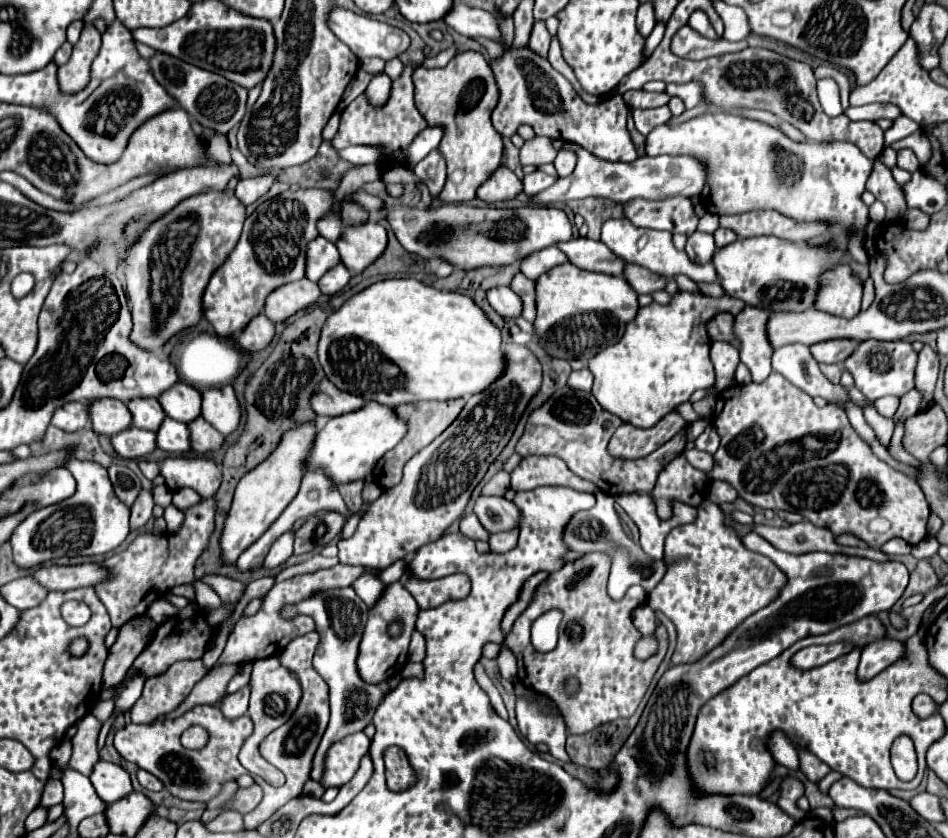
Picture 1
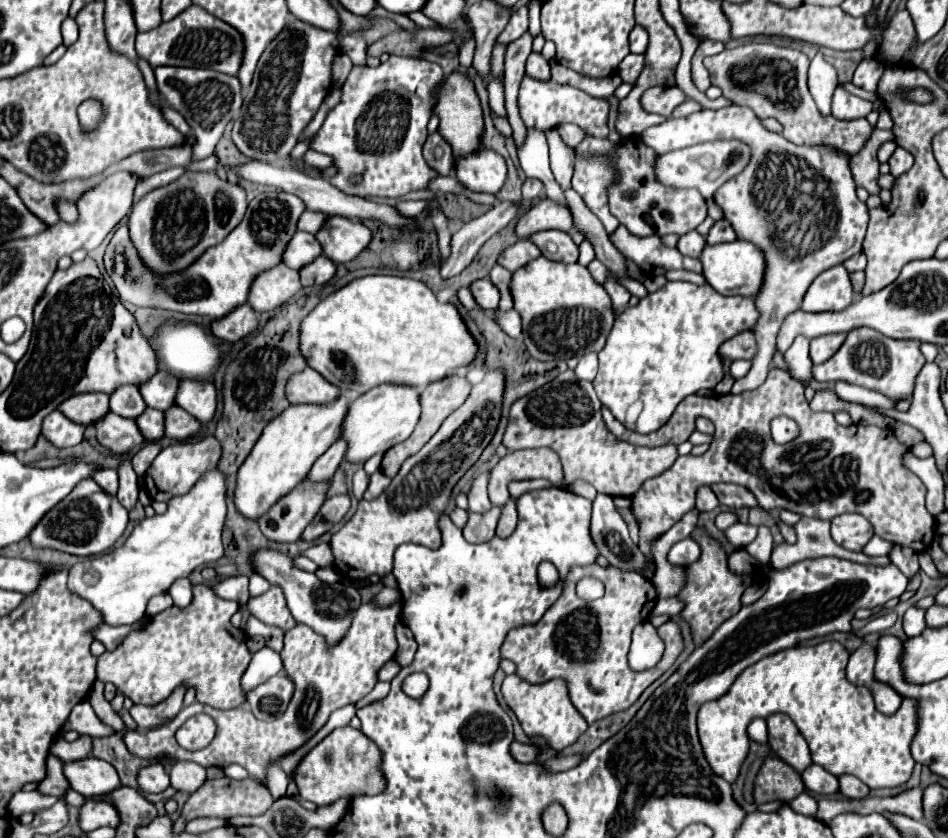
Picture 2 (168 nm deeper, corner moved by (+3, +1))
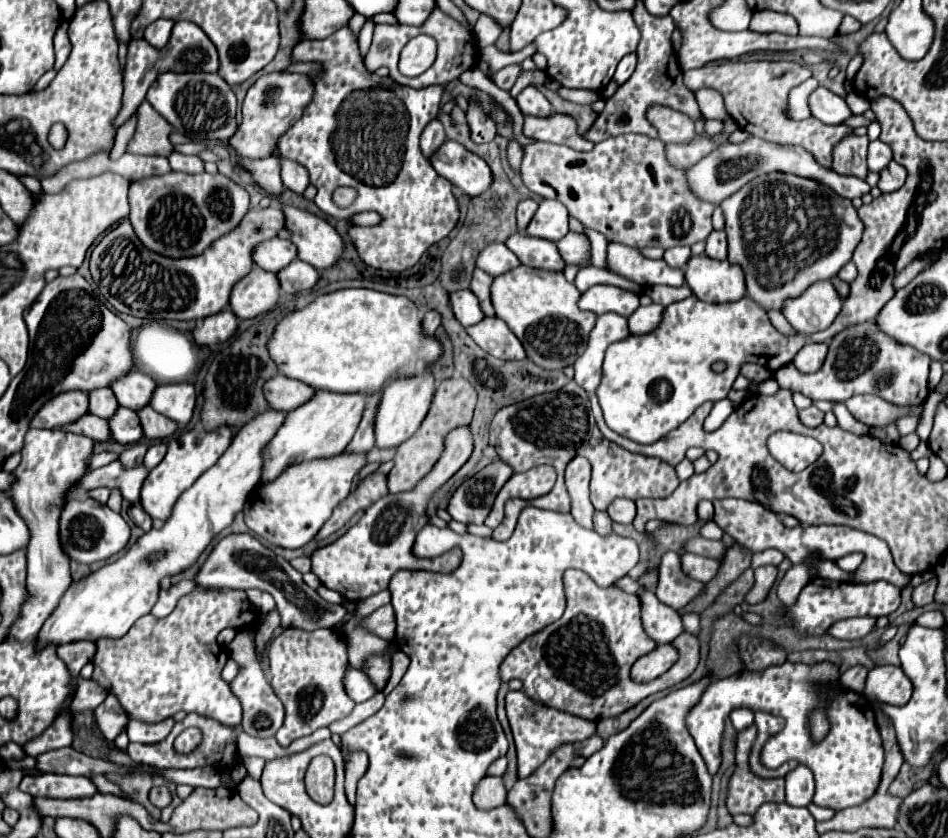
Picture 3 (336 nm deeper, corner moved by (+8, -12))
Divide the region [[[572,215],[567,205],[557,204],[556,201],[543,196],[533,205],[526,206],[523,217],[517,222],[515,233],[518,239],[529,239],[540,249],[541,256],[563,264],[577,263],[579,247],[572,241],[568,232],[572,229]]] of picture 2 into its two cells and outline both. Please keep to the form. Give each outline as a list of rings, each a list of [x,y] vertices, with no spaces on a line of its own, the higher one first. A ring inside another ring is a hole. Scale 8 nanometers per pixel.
[[[543,196],[533,205],[526,206],[523,217],[517,222],[515,233],[518,239],[529,239],[543,230],[561,230],[568,233],[573,226],[572,215],[567,205]]]
[[[543,230],[529,237],[540,249],[541,256],[563,264],[577,263],[579,247],[572,241],[571,235],[561,230]]]

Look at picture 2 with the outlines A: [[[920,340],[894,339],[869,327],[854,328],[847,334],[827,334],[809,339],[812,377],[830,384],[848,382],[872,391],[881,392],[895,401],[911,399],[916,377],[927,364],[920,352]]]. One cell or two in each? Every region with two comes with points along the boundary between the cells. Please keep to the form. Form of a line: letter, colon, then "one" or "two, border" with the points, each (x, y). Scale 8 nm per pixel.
A: two, border (846, 334), (839, 348), (828, 359), (813, 365)

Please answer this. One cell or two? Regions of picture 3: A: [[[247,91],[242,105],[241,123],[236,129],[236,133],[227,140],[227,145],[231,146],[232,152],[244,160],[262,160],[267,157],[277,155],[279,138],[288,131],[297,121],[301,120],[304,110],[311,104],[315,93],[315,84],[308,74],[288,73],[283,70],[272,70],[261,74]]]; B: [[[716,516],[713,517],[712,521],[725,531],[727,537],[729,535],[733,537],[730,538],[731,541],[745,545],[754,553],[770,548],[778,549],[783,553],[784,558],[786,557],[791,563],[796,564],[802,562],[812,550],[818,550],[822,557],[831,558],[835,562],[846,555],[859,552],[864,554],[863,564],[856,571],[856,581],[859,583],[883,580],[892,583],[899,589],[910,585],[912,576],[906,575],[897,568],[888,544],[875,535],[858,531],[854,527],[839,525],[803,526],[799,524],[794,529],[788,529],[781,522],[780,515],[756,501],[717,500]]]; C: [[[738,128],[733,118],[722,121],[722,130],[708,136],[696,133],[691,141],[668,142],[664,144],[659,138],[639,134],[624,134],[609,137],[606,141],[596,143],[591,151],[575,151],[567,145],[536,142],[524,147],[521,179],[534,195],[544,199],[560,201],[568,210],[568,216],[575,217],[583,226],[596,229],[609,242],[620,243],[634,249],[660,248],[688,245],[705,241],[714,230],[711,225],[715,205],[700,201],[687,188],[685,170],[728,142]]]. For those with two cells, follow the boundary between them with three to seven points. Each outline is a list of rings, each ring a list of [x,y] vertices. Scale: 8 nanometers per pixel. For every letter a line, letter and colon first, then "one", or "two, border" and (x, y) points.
A: one
B: one
C: two, border (664, 144), (663, 154), (666, 160), (673, 167), (684, 170)

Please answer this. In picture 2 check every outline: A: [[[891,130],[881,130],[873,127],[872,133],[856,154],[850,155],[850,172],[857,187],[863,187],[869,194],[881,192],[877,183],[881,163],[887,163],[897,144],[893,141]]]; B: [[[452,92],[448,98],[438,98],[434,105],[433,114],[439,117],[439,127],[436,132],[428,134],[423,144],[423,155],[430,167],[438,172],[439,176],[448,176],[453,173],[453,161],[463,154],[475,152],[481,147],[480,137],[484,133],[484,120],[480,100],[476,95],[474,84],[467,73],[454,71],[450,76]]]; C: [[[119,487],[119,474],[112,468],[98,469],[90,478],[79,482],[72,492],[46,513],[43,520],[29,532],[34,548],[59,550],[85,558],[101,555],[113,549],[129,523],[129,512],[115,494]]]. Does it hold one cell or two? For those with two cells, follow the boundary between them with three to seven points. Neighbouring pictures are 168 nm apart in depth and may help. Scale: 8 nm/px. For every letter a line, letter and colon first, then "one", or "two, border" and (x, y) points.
A: two, border (892, 141), (886, 140), (877, 148), (876, 156), (881, 162)
B: two, border (438, 129), (439, 133), (447, 141), (455, 158)
C: two, border (90, 477), (107, 493), (114, 495)

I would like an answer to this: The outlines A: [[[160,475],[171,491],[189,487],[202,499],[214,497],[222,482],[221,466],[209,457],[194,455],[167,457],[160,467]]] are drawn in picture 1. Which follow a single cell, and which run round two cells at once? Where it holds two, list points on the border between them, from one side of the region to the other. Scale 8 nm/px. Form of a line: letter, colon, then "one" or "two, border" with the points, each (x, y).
A: one

